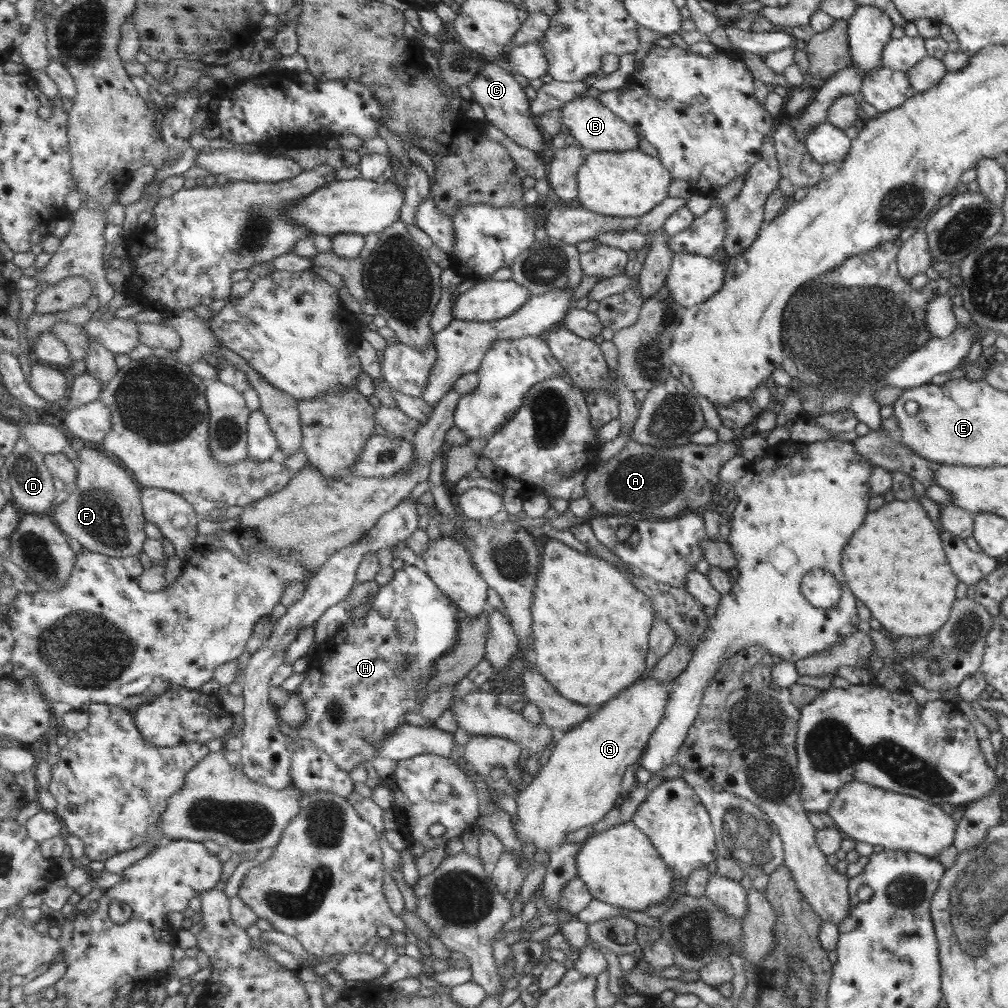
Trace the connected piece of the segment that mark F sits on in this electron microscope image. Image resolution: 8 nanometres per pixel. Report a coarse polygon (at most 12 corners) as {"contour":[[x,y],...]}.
{"contour":[[84,448],[78,489],[50,510],[82,547],[140,556],[143,488]]}

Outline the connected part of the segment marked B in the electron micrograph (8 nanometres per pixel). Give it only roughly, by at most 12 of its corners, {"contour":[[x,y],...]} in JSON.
{"contour":[[578,97],[562,122],[587,150],[640,149],[641,135],[599,98]]}

